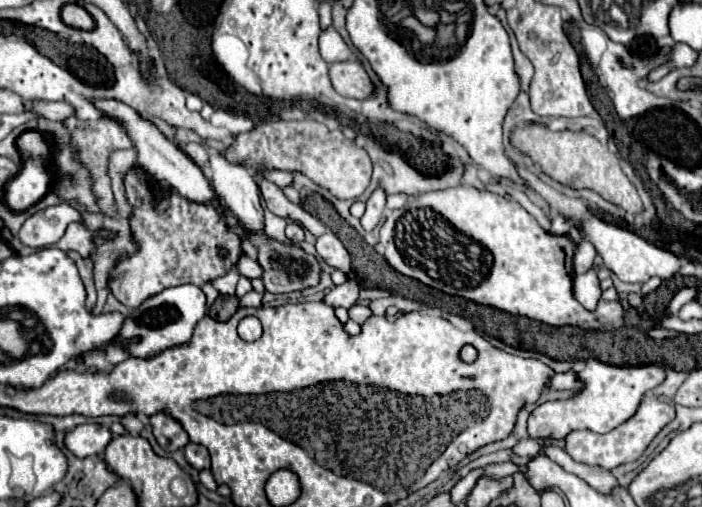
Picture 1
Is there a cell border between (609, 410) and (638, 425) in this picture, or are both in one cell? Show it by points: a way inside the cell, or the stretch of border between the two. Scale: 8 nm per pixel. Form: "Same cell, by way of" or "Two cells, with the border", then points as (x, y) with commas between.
Two cells, with the border (590, 430), (597, 432), (597, 434), (606, 434), (614, 430), (637, 413), (644, 397)

